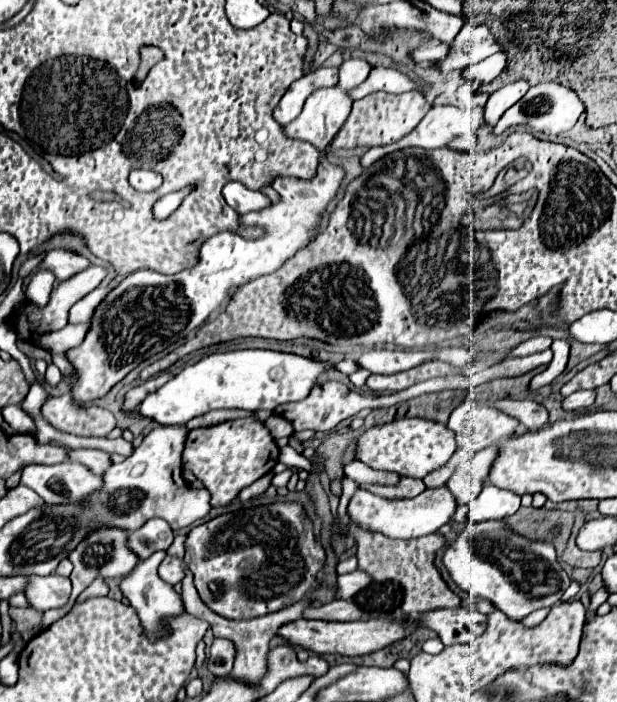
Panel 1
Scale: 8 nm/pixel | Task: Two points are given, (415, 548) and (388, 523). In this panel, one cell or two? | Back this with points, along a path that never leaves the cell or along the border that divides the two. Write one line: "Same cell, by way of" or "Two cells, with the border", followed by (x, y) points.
Two cells, with the border (349, 524), (358, 524), (364, 529), (377, 531), (388, 537), (398, 539), (413, 539), (436, 533)

